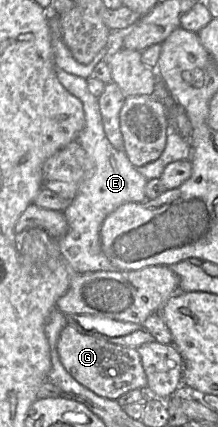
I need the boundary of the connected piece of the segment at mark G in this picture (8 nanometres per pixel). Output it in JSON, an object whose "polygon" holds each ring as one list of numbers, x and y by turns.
{"polygon":[[66,325,60,333,57,352,65,370,78,383,98,396,116,401,130,390,139,389,145,392,147,388,147,377,140,355,133,347,125,347,85,335,74,327]]}

